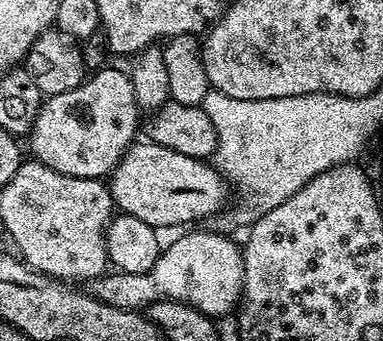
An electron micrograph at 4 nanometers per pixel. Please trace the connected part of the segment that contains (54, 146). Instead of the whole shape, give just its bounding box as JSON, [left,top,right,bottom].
[27,66,139,180]

